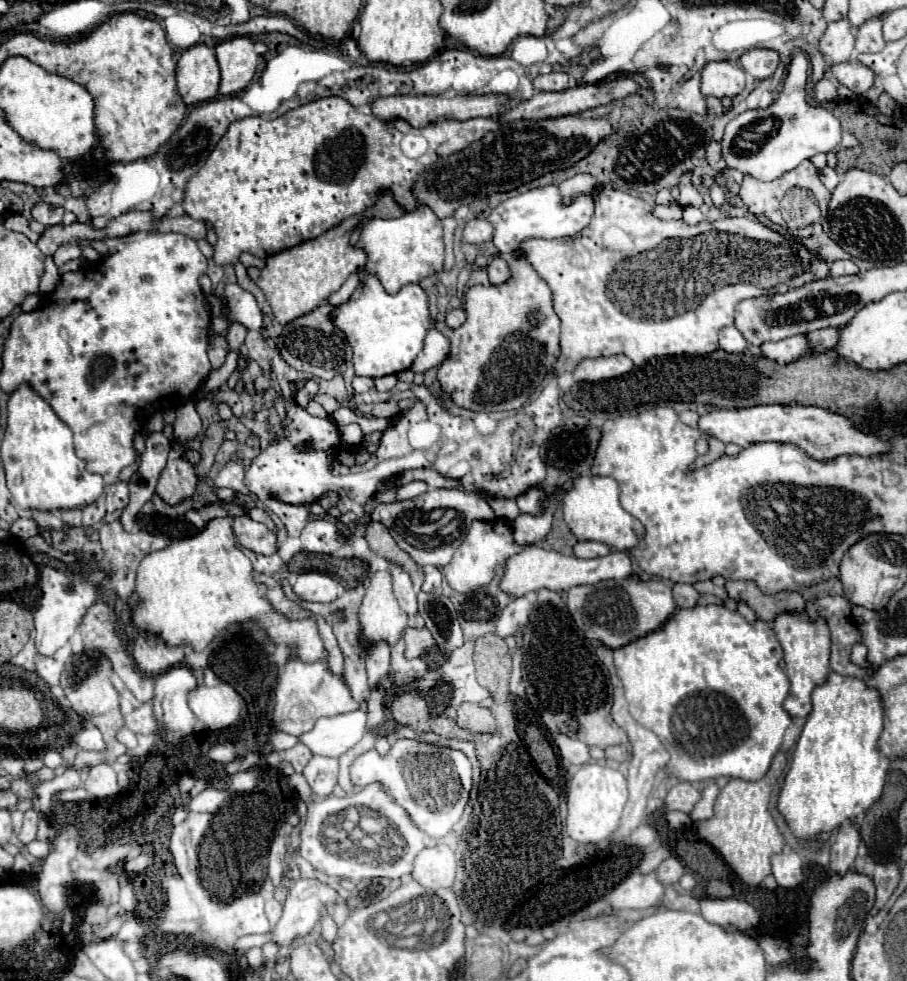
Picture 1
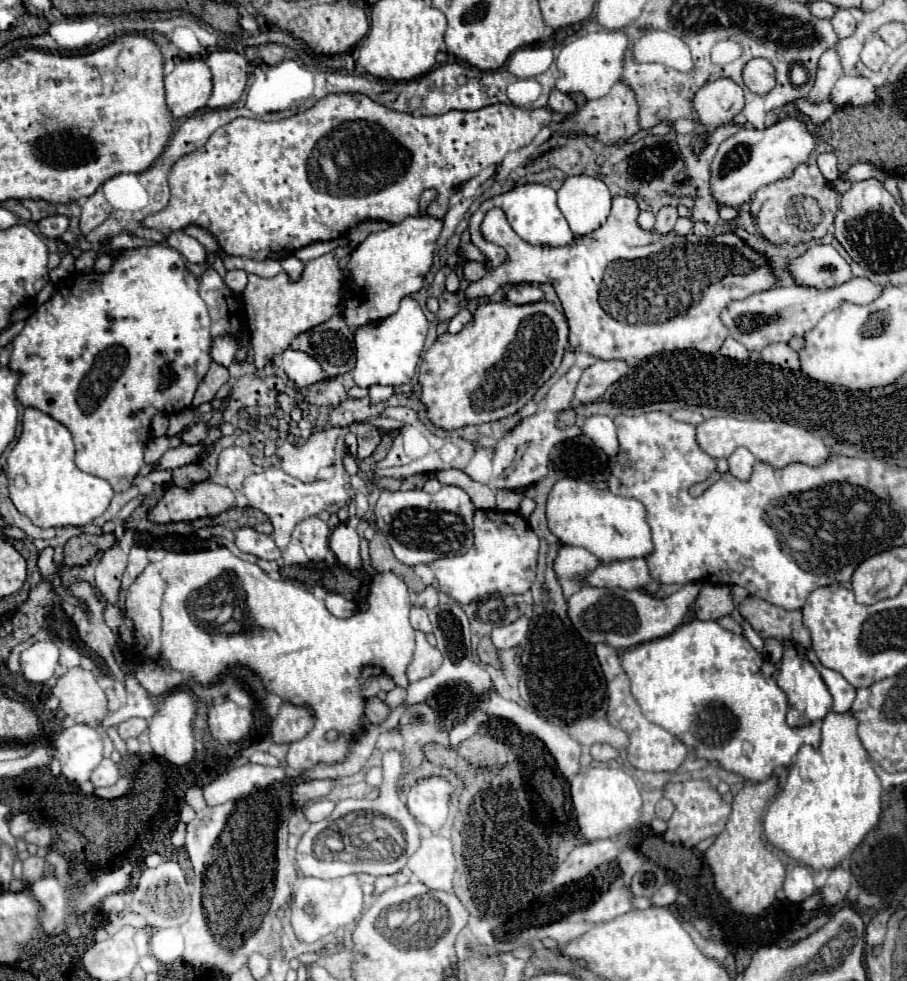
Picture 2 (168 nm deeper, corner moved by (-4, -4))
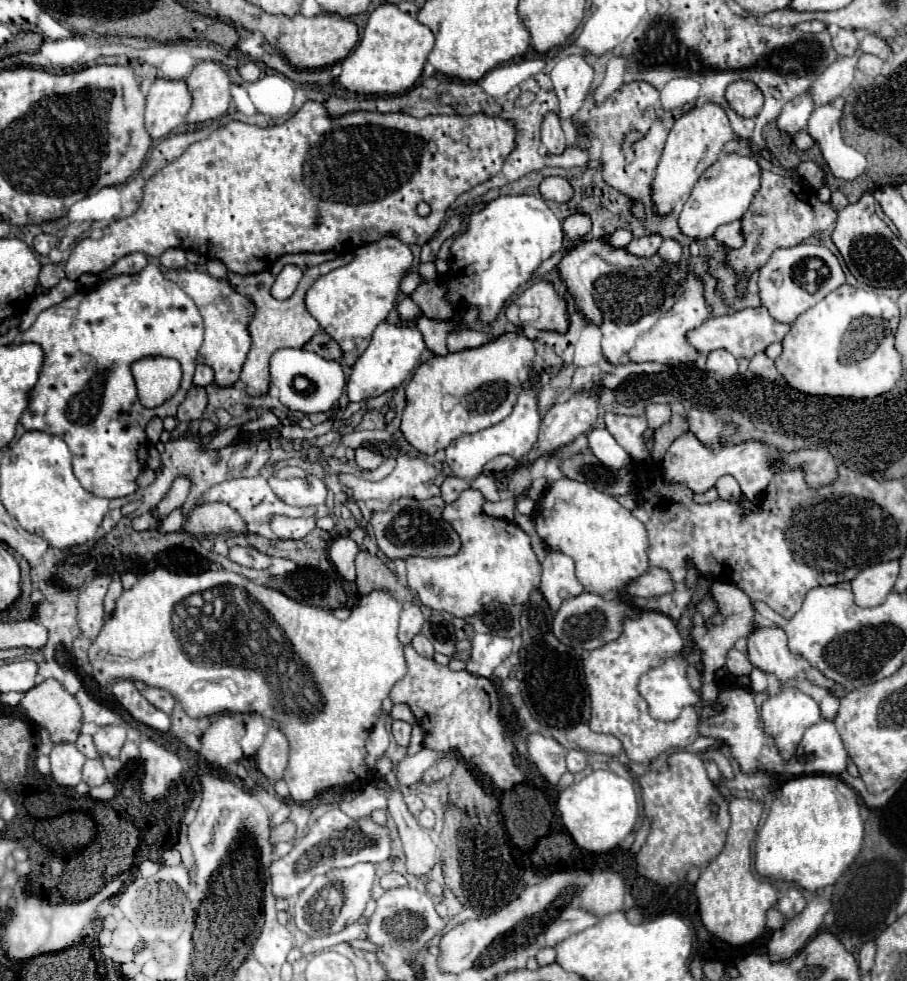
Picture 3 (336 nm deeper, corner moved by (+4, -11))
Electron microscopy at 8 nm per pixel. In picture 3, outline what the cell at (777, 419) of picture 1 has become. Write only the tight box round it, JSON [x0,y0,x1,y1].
[661,433,783,503]

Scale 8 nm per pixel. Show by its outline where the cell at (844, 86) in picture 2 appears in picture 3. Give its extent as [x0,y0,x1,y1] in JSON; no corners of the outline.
[807,103,865,179]

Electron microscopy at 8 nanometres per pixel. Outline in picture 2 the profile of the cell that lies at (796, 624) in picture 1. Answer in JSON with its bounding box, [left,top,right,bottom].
[777,642,831,722]

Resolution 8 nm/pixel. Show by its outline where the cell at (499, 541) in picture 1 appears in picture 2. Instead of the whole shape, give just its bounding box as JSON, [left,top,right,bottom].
[427,510,539,604]

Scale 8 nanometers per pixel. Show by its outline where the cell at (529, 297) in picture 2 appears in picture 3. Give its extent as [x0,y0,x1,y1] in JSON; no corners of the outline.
[505,281,567,331]

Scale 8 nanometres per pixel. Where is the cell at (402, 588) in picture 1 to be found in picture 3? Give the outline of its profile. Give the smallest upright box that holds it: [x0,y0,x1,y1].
[411,633,433,657]

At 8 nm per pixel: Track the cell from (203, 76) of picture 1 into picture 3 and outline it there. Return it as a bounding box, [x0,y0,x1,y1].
[145,79,193,139]

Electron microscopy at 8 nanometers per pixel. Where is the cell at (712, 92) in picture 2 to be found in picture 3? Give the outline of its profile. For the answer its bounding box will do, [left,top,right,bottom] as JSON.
[653,103,733,213]

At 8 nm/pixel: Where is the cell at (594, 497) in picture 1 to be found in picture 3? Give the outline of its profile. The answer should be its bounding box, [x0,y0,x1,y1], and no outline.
[535,479,649,595]

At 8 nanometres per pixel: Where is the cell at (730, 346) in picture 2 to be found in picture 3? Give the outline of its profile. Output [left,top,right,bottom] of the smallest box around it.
[707,351,737,377]

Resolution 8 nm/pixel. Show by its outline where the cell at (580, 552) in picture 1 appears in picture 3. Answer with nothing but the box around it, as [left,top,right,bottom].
[541,551,583,611]

